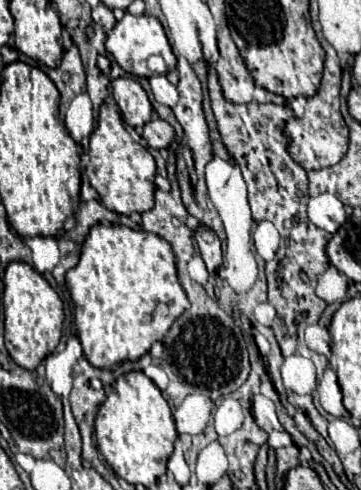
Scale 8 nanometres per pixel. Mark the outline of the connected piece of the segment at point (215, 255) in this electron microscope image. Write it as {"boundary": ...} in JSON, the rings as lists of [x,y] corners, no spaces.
{"boundary":[[[197,234],[197,244],[199,244],[199,254],[207,264],[209,272],[217,272],[221,266],[221,240],[215,236],[213,242],[205,242],[201,234]]]}

